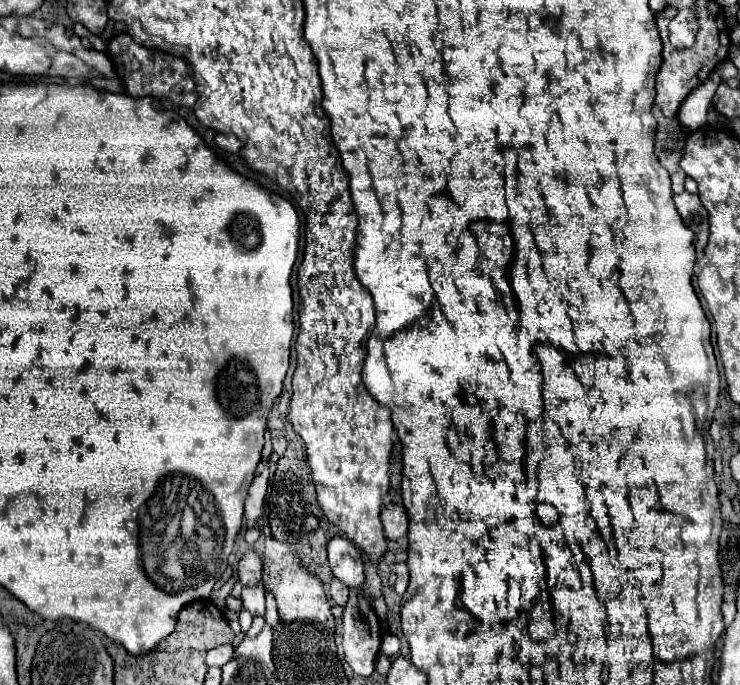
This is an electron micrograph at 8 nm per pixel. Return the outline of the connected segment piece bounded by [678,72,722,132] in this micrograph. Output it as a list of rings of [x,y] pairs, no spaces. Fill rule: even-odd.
[[[712,72],[704,84],[700,84],[696,90],[692,90],[692,94],[688,94],[688,98],[684,100],[684,106],[680,106],[680,114],[678,114],[678,120],[684,128],[688,128],[692,132],[706,124],[706,112],[712,106],[712,98],[714,98],[720,82],[722,82],[722,78],[716,72]]]

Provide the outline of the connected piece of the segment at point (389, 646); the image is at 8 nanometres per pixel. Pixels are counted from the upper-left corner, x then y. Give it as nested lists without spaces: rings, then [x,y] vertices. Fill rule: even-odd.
[[[384,634],[380,650],[382,650],[386,656],[394,656],[394,654],[400,650],[400,640],[398,640],[394,634]]]

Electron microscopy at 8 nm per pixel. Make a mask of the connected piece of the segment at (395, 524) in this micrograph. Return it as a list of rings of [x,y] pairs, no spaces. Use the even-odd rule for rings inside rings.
[[[386,502],[382,506],[380,518],[382,518],[384,536],[388,540],[398,540],[400,536],[406,536],[406,532],[408,532],[408,514],[406,514],[402,504]]]

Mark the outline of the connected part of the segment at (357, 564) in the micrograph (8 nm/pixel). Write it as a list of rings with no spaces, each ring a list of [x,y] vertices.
[[[336,536],[328,542],[328,564],[340,582],[360,594],[364,592],[364,560],[360,550],[350,540]]]

